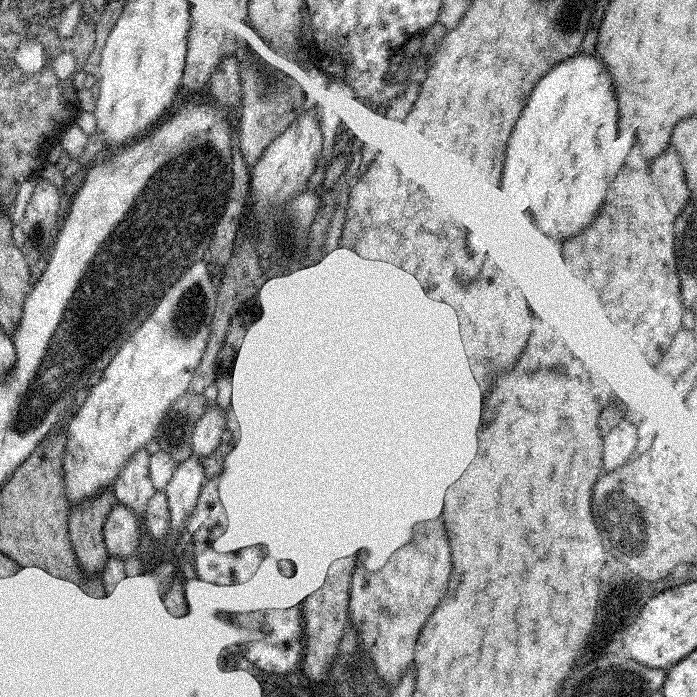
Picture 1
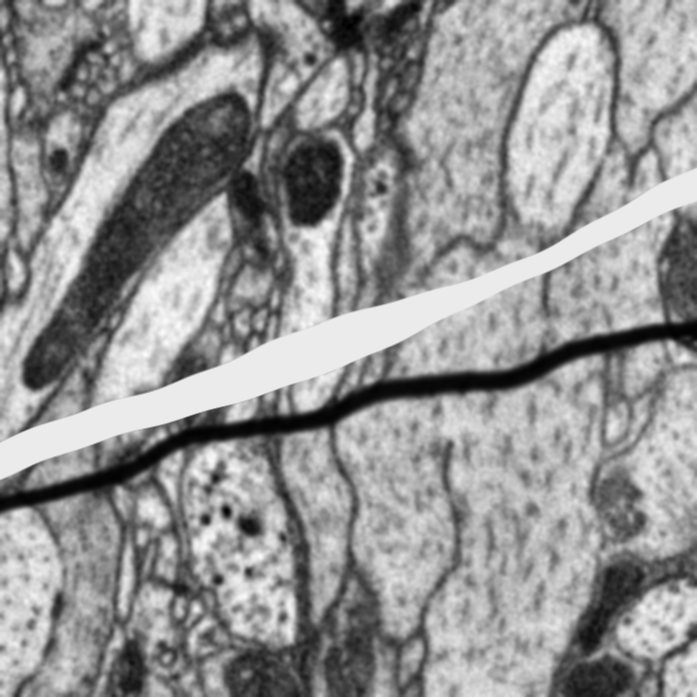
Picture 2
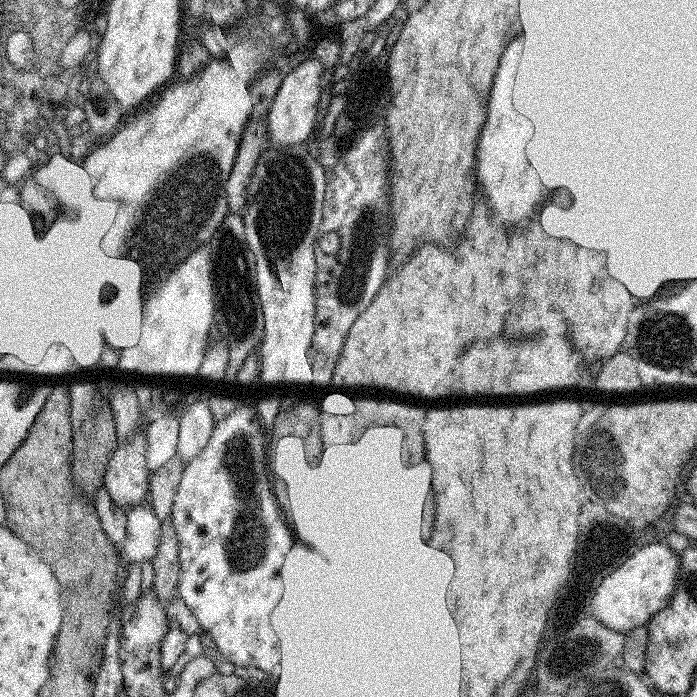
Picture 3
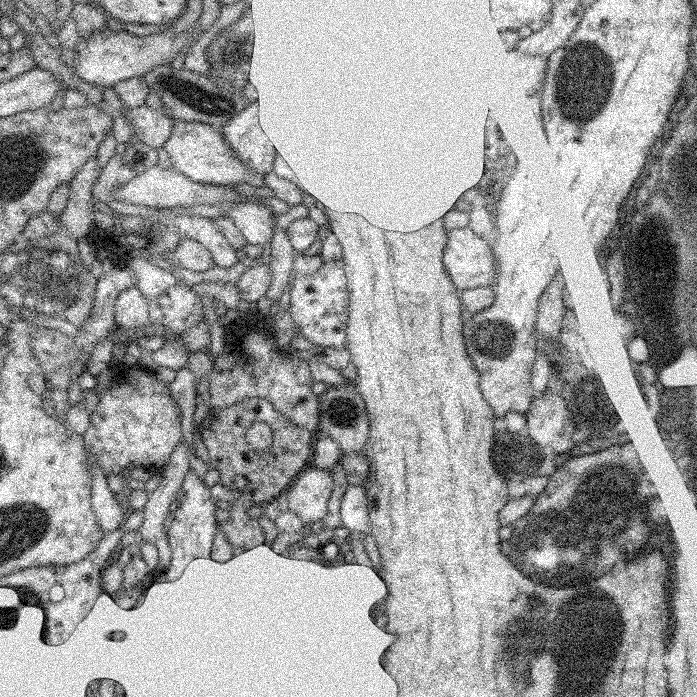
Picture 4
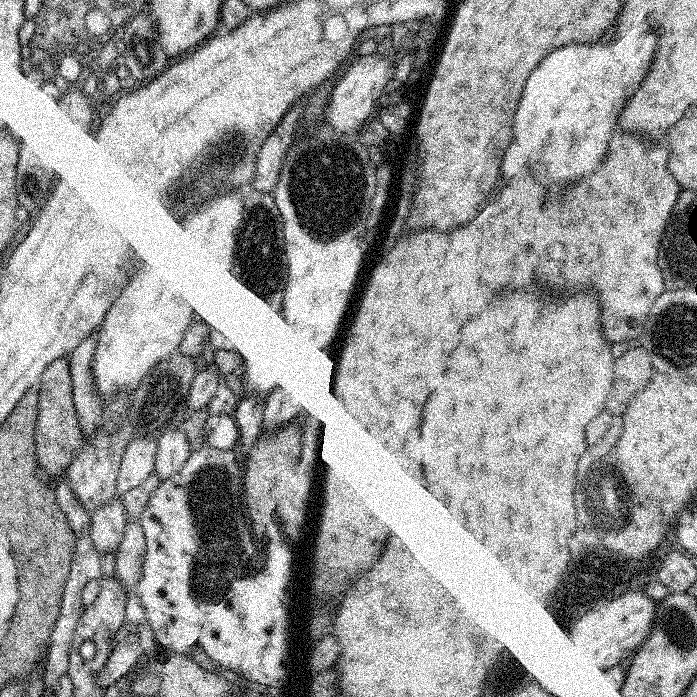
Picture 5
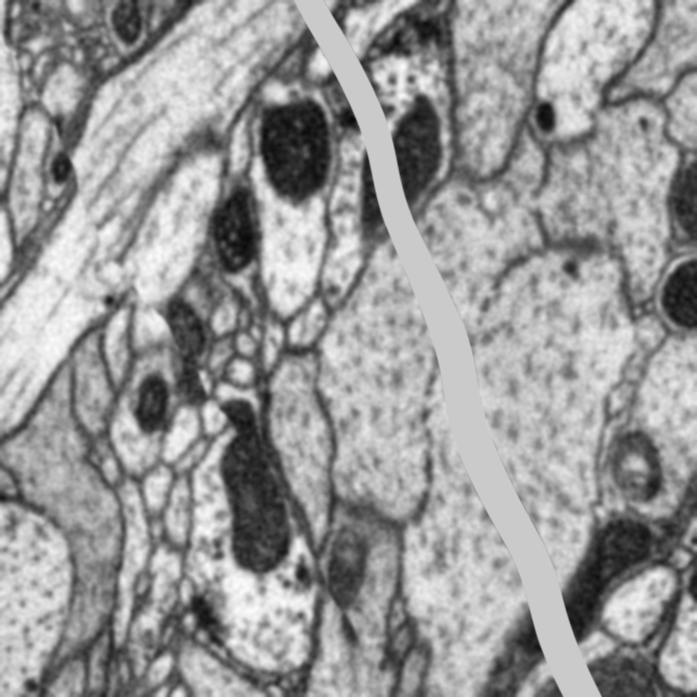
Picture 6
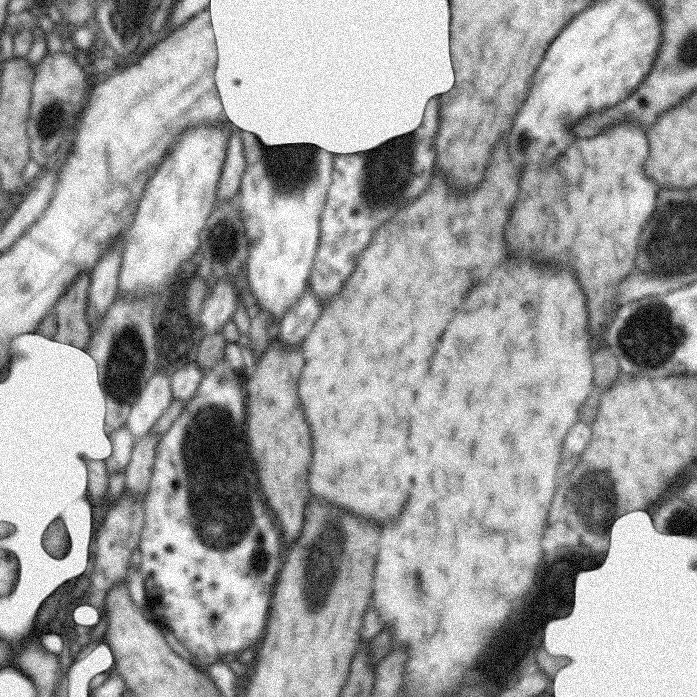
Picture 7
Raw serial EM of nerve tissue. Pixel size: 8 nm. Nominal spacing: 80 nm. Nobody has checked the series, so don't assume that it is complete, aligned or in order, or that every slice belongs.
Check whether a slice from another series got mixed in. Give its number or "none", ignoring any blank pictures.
4

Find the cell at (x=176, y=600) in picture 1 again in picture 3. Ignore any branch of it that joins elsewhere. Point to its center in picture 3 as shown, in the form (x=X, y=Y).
(x=165, y=562)

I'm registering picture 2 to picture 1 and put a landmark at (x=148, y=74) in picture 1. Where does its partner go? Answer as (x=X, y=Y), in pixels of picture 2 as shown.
(x=171, y=24)

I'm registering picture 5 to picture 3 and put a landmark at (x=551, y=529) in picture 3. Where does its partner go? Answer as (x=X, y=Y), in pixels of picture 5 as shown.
(x=544, y=555)

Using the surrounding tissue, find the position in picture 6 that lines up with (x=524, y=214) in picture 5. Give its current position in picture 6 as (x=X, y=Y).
(x=530, y=198)

